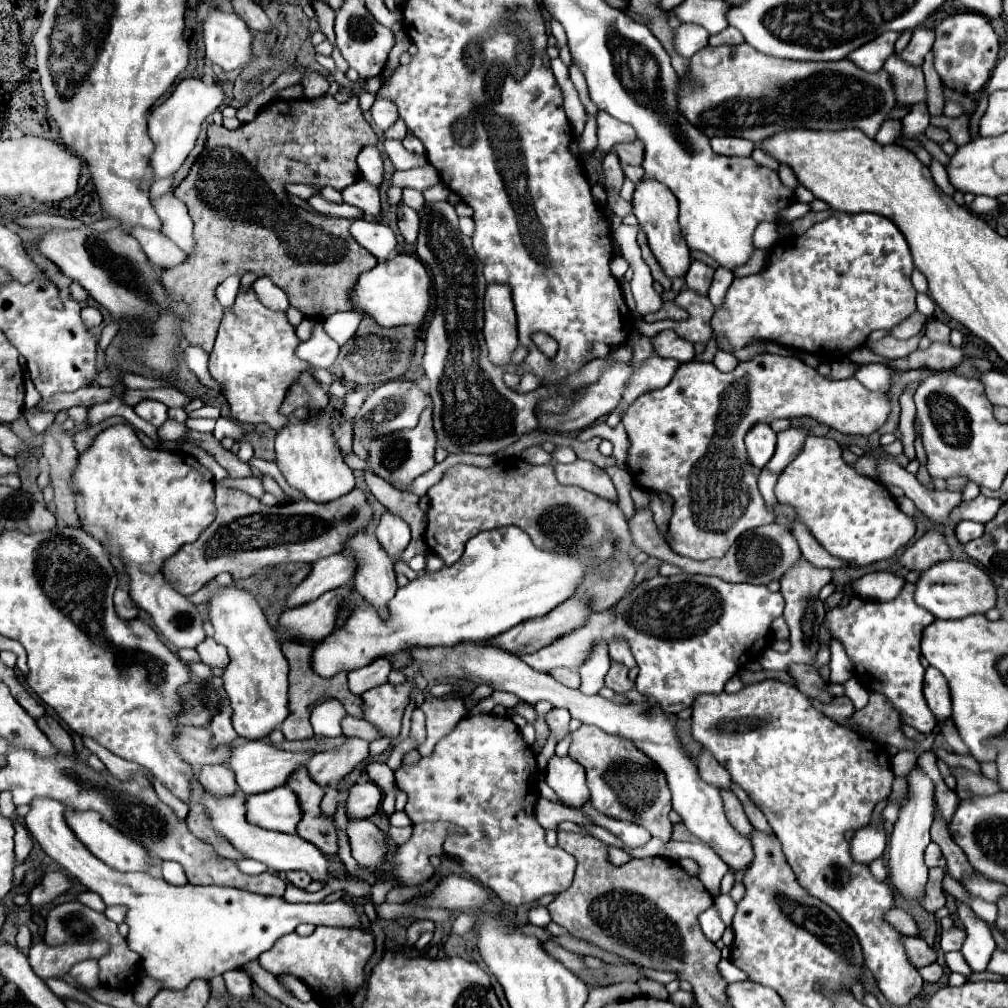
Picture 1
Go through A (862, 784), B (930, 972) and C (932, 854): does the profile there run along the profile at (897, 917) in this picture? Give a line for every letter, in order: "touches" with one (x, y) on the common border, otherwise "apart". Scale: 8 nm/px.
A: touches (891, 924)
B: apart
C: apart

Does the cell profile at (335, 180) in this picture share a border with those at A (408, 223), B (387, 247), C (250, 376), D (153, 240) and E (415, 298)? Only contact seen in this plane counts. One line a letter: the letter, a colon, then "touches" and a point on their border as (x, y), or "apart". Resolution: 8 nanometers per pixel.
A: apart
B: touches (360, 245)
C: touches (217, 330)
D: touches (175, 265)
E: touches (356, 283)

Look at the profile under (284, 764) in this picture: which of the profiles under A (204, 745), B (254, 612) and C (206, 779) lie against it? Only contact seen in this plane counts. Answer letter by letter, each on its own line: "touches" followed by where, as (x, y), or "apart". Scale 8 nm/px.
A: touches (230, 755)
B: touches (254, 740)
C: touches (234, 776)

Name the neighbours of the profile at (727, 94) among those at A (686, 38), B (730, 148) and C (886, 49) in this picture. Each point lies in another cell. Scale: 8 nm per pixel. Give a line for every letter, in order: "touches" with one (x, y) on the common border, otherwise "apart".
A: touches (697, 50)
B: touches (734, 137)
C: touches (861, 68)

